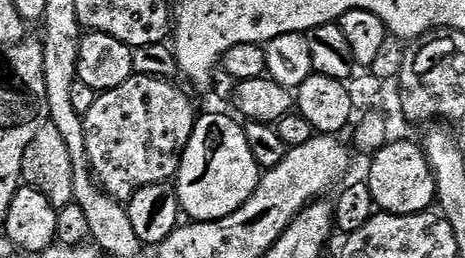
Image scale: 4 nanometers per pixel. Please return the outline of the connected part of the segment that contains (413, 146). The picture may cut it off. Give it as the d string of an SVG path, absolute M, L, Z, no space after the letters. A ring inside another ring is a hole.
M391 141L384 149L373 155L368 185L374 205L388 214L420 214L435 205L438 192L433 168L426 159L423 147L414 142Z

